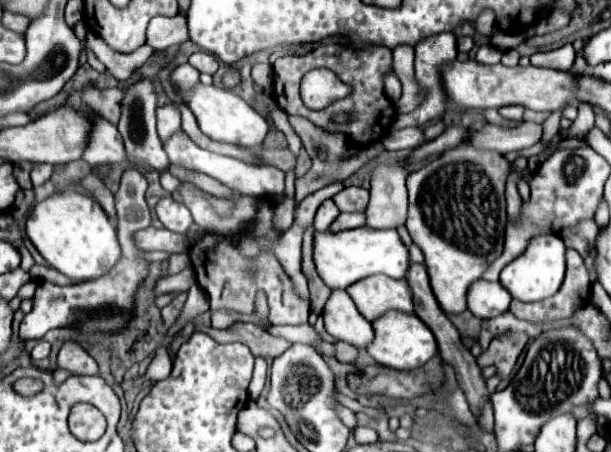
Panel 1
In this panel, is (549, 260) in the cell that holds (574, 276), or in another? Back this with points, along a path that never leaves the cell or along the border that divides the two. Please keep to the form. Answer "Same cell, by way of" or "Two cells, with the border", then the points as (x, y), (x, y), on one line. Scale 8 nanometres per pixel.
Two cells, with the border (512, 299), (530, 303), (553, 297), (561, 288), (565, 278), (566, 248)

